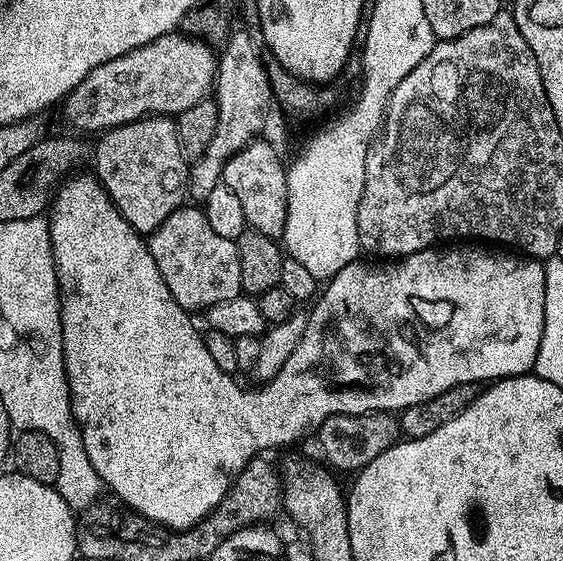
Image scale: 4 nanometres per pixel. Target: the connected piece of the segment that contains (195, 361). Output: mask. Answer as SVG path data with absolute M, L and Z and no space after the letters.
M95 175L80 176L77 180L68 178L57 187L54 193L54 199L50 205L50 242L52 243L52 253L54 254L54 262L56 263L56 277L60 283L60 317L62 318L62 346L64 347L64 369L66 370L66 378L68 379L68 389L70 390L70 398L72 399L72 413L76 419L76 423L80 425L82 430L82 443L86 446L86 454L90 458L90 466L94 466L94 470L98 470L103 487L113 492L115 499L119 501L125 509L137 512L139 516L152 521L153 524L160 525L161 528L169 530L183 530L193 528L199 520L204 520L211 512L216 509L222 502L224 495L230 490L230 486L235 482L236 475L246 467L255 456L267 453L267 448L284 448L287 444L292 444L295 440L303 438L307 432L315 433L319 429L322 422L326 422L326 418L337 416L338 414L346 414L347 416L357 416L358 414L366 414L367 412L387 412L389 414L399 413L401 410L414 406L418 402L426 402L430 398L434 398L438 394L442 394L442 390L450 390L450 386L458 386L459 384L475 384L479 385L480 380L483 382L495 382L504 379L506 376L522 376L531 373L536 366L536 355L540 349L542 342L542 330L544 329L544 307L546 306L546 274L544 273L544 264L539 259L525 256L523 254L508 254L512 256L499 256L496 252L487 252L484 246L433 246L424 248L421 252L415 252L409 256L402 256L393 259L391 262L372 262L376 264L363 264L363 259L357 258L354 263L348 264L342 270L338 270L338 274L334 274L331 280L327 281L328 288L319 293L318 299L311 305L310 319L306 326L305 336L298 343L297 349L294 350L286 364L279 370L276 377L272 380L261 383L256 388L243 388L235 379L233 373L218 370L218 365L214 363L214 358L210 358L210 354L206 351L204 338L201 329L196 329L192 325L189 313L182 307L178 306L178 302L174 298L174 294L170 294L170 290L166 286L166 282L162 282L162 274L158 274L158 266L154 262L154 258L148 249L148 241L141 233L132 229L130 222L126 222L126 218L122 218L122 214L114 206L114 202L108 197L107 190L100 185Z

